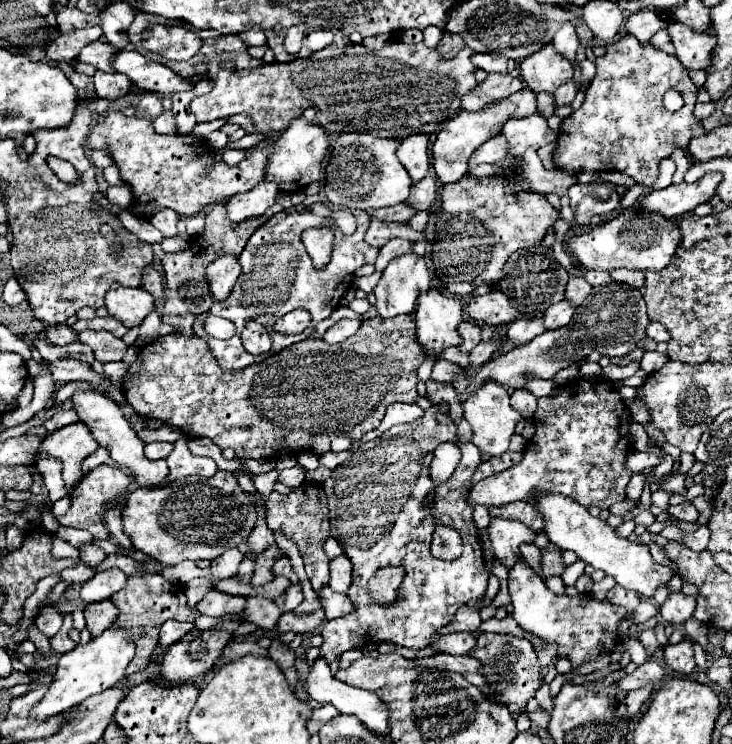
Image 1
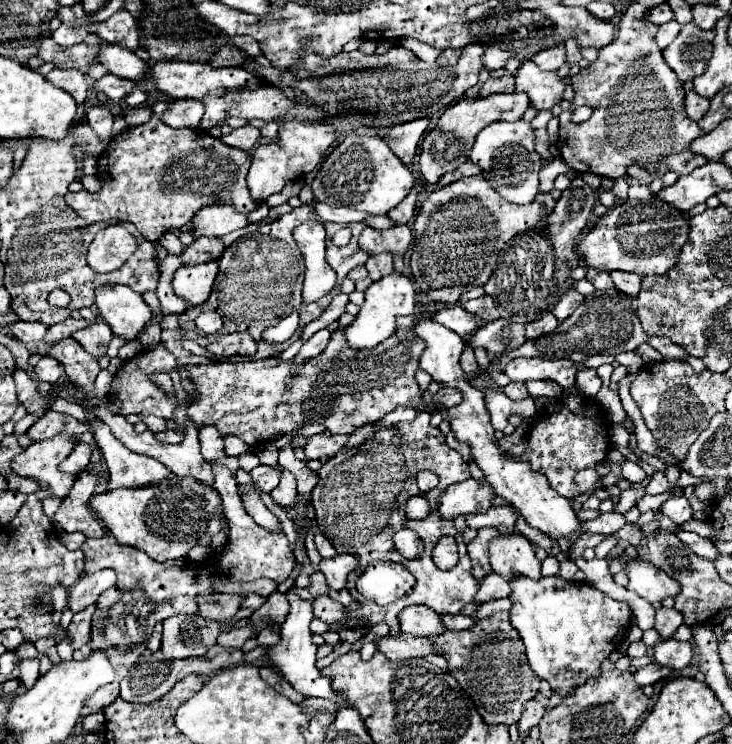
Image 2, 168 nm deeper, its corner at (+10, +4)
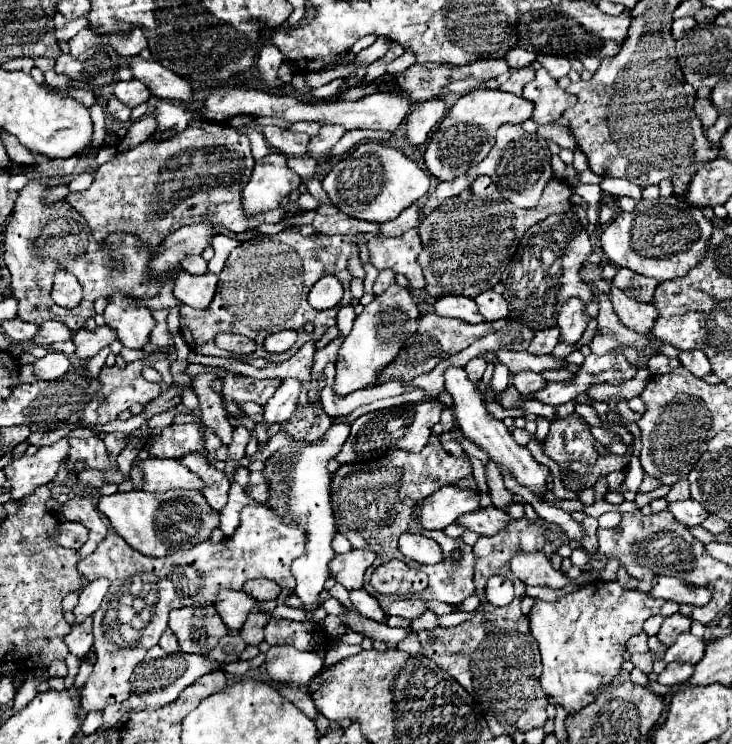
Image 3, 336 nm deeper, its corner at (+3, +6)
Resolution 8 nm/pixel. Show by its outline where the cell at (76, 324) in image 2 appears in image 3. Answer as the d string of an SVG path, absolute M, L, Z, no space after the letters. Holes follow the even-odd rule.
M50 320L40 326L40 332L32 338L32 342L38 346L48 346L48 344L54 344L60 340L70 340L70 338L72 338L72 330L68 330L62 322Z

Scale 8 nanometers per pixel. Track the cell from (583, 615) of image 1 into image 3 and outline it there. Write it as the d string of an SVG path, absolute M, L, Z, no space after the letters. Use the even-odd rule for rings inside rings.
M590 582L584 588L578 588L554 602L536 600L528 618L530 618L530 634L536 638L540 656L542 656L542 676L540 686L552 702L558 702L566 708L566 712L576 712L590 702L594 702L594 694L600 686L612 682L612 678L620 672L622 654L626 650L628 638L642 632L642 624L660 612L664 600L656 600L650 594L642 594L636 590L622 588L620 582Z

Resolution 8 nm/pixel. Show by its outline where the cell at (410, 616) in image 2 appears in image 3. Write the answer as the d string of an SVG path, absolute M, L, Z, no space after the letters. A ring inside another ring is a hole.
M398 600L388 608L390 616L400 616L406 620L416 620L426 612L426 604L422 600Z

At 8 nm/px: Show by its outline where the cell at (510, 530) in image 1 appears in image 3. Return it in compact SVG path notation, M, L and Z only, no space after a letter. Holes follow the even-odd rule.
M540 552L512 554L510 570L518 580L522 580L528 586L550 586L554 590L560 590L572 582L562 570L558 572L552 566L546 554L540 554Z

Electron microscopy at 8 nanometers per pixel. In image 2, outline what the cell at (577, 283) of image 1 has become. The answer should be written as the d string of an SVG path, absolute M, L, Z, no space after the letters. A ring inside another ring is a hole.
M569 290L569 292L559 300L559 304L555 306L553 314L557 316L559 322L563 322L563 320L569 318L569 316L573 314L573 310L575 310L577 306L581 306L581 304L583 304L583 296L581 296L577 290Z

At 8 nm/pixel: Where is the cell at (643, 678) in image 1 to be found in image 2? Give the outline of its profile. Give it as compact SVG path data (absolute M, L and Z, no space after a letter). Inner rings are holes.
M653 662L653 664L649 664L649 666L641 668L641 670L637 670L637 674L635 674L635 682L641 684L641 686L649 686L649 684L655 684L655 682L659 682L659 680L669 678L671 672L673 672L673 670L669 670L669 668L659 666L659 664Z

